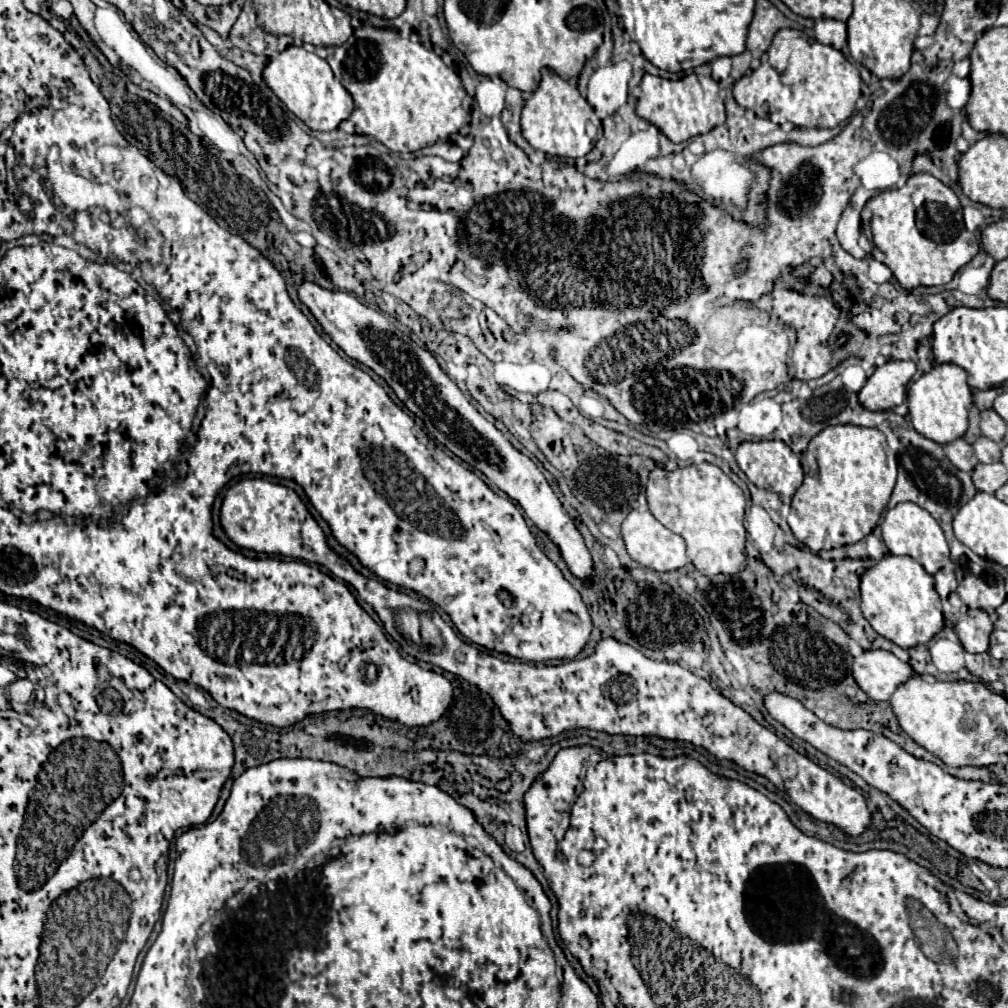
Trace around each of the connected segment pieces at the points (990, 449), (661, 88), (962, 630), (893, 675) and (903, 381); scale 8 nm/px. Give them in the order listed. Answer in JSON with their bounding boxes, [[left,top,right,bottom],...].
[[974,436,1002,464],[633,54,726,142],[956,610,992,652],[852,650,914,700],[858,360,916,410]]

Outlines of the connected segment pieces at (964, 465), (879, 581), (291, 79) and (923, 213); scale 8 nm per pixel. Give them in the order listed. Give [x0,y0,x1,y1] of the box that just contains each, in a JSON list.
[[944,438,978,472],[862,556,944,648],[264,46,354,130],[868,174,980,290]]

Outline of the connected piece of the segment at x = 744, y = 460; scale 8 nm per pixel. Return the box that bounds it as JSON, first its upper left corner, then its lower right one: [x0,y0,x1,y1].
[736,440,804,502]

